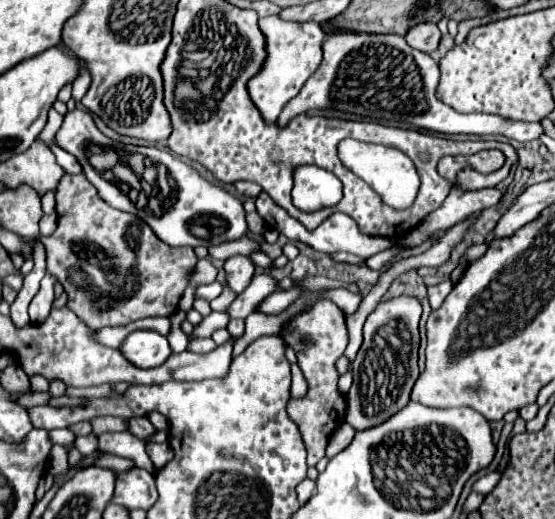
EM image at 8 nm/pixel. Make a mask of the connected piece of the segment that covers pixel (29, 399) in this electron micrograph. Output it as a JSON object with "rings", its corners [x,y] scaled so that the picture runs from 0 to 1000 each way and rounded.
{"rings":[[[61,755],[59,759],[52,757],[52,759],[43,759],[36,763],[31,769],[31,775],[38,782],[45,786],[52,786],[67,780],[85,780],[90,767],[92,767],[92,761],[85,755],[79,755],[79,757]]]}

